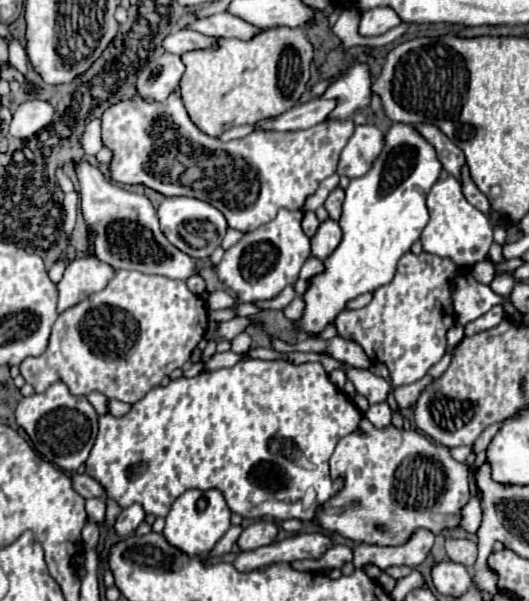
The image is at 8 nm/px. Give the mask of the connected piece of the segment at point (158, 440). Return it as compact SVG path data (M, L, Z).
M246 358L246 360L240 360L238 364L234 364L232 368L220 368L214 372L200 372L194 378L180 376L180 378L172 380L168 386L154 386L152 390L146 392L146 396L142 400L134 402L130 406L130 410L120 418L112 416L112 414L100 416L100 430L98 430L98 438L94 442L94 448L86 460L86 474L90 474L94 480L98 480L106 488L106 498L116 500L122 508L138 502L144 506L146 514L154 514L154 516L166 516L170 506L174 504L174 500L180 498L186 490L202 490L202 492L218 490L218 492L222 492L228 508L234 510L234 514L240 514L242 518L252 518L252 520L268 518L274 522L298 518L302 522L308 522L314 518L314 510L318 510L318 506L322 506L322 502L326 502L326 498L332 498L334 494L338 494L338 486L342 486L342 478L336 478L336 480L330 478L330 454L334 452L340 438L350 434L350 430L358 430L360 420L362 420L360 410L354 406L354 402L350 398L346 398L346 394L342 390L338 390L330 382L330 378L320 362L292 364L288 360Z

